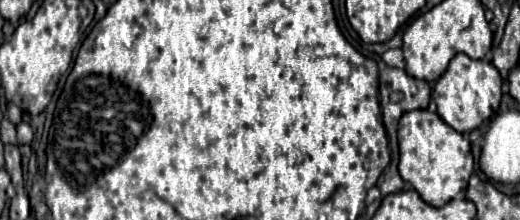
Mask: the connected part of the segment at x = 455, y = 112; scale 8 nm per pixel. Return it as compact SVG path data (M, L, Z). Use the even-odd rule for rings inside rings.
M460 53L450 61L446 73L436 81L432 99L444 123L448 123L458 133L468 133L480 127L486 119L490 119L498 111L500 97L502 97L500 85L502 85L500 73L490 61L484 61L484 59L472 61L470 57Z

